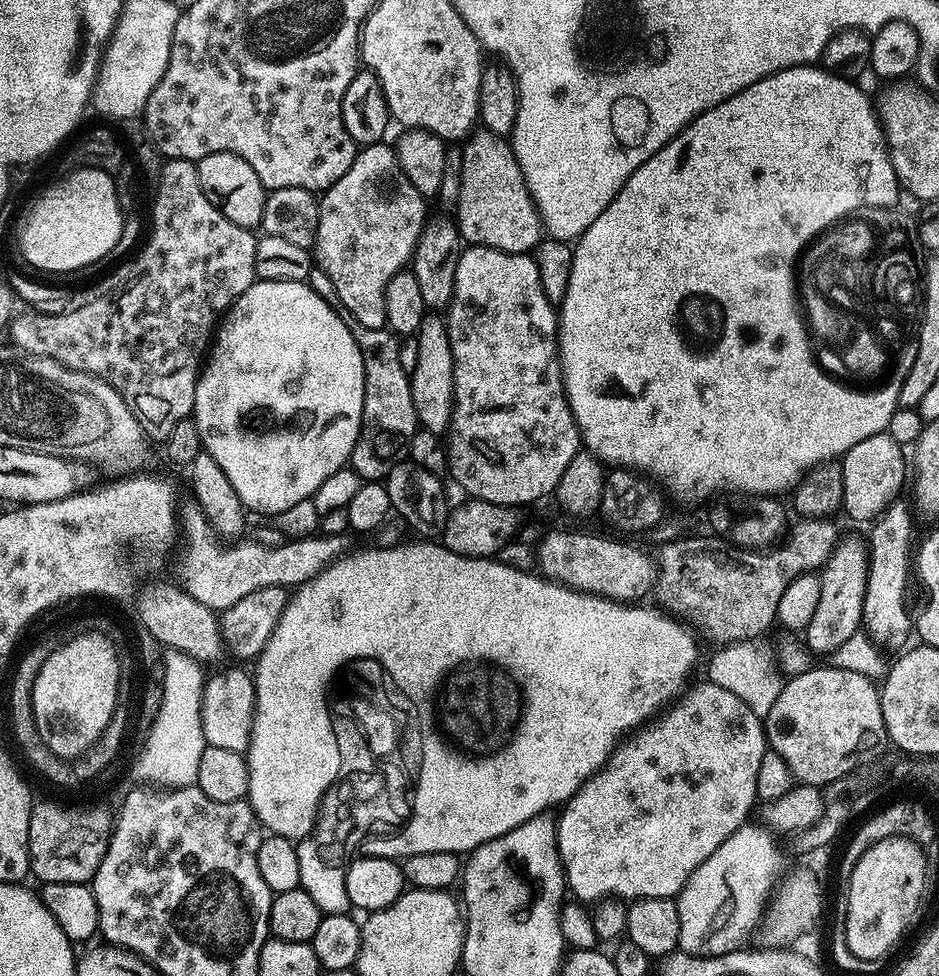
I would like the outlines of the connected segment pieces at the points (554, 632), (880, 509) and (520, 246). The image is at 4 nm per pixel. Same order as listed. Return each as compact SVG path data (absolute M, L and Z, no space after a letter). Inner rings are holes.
M416 538L413 544L392 544L389 548L360 548L357 552L351 550L345 551L343 554L336 557L331 564L327 564L323 570L316 576L310 578L304 584L299 585L291 593L288 605L284 607L282 618L278 618L278 626L274 626L274 634L270 634L270 638L266 642L266 646L258 659L255 661L254 679L256 681L256 709L254 710L254 718L252 719L252 733L250 734L250 742L246 759L248 762L248 773L250 774L250 782L248 783L248 795L246 797L252 809L256 812L256 817L259 818L261 825L271 835L281 836L293 842L299 842L304 837L312 833L312 825L316 823L317 815L320 811L320 804L326 802L326 798L334 794L340 794L345 798L346 806L349 807L349 813L352 815L352 835L350 844L357 853L366 856L377 856L378 858L386 858L397 862L403 861L406 856L414 854L430 854L434 850L446 850L447 852L455 852L457 854L471 853L473 848L477 848L480 844L490 842L494 838L498 838L502 834L506 834L510 830L514 830L514 826L522 826L522 822L526 822L530 818L539 816L549 811L548 807L551 804L557 806L563 805L568 799L578 791L592 773L599 770L608 760L613 748L616 747L618 741L626 733L638 728L652 713L656 706L663 707L666 701L674 692L679 693L685 687L684 675L688 672L688 667L692 664L692 640L688 636L684 636L685 629L678 628L677 624L671 617L665 616L655 607L640 608L644 606L629 606L627 604L616 604L611 601L603 600L599 596L587 596L582 592L575 592L571 588L565 588L561 584L554 584L551 580L544 579L539 574L533 574L531 571L523 572L522 570L514 570L510 566L502 566L499 559L485 558L476 560L472 556L463 556L462 554L454 554L448 548L444 547L443 543L427 544L427 539ZM455 668L460 668L460 728L464 731L464 736L468 740L472 740L476 736L476 732L480 732L480 736L484 739L484 752L480 752L477 756L471 756L468 752L463 752L456 745L456 712L452 709L452 704L448 701L448 688L444 684L439 684L439 680L444 680L451 674ZM368 803L365 806L364 812L360 809L360 804Z
M887 431L874 434L870 438L865 438L863 442L858 442L849 452L845 452L842 457L840 468L842 470L842 482L845 484L844 502L842 507L843 514L849 516L852 520L875 521L892 504L897 503L900 491L905 491L906 480L904 484L904 452L905 449L888 435Z
M487 130L473 131L463 141L460 193L454 208L456 227L469 245L481 244L503 252L528 254L542 239L540 215L524 185L511 143Z

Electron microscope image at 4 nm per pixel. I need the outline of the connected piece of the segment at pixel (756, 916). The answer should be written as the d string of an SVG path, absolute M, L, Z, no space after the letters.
M763 827L739 828L690 878L675 897L680 923L679 951L691 956L726 954L741 947L752 927L757 927L766 899L774 886L776 844L773 833Z

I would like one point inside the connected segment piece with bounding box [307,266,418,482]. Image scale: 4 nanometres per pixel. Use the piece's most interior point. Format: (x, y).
(389, 423)

